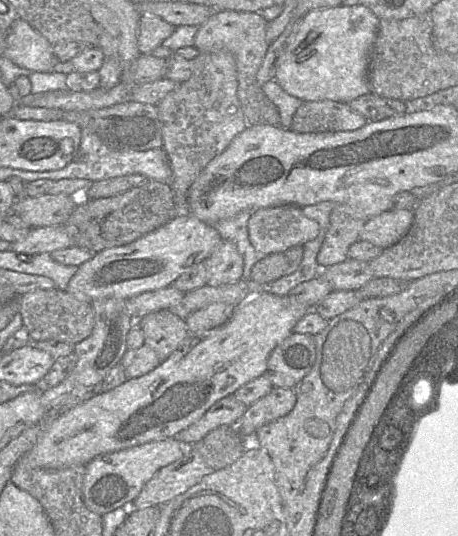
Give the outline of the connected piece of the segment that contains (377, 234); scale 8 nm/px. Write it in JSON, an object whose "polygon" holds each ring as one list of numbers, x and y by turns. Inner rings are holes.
{"polygon":[[389,209,366,221,359,241,368,241,384,250,404,237,412,222,412,210]]}

